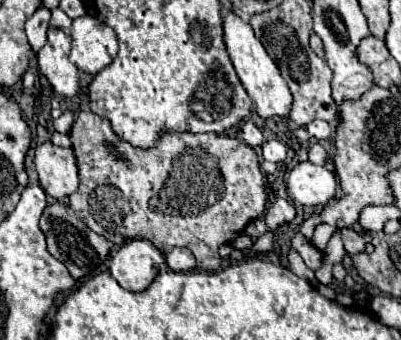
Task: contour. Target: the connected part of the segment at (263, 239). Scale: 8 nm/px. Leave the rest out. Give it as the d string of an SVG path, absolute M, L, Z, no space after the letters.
M268 230L264 236L260 236L260 238L254 242L252 250L254 250L254 252L268 252L268 250L272 250L272 240L274 240L274 232Z

